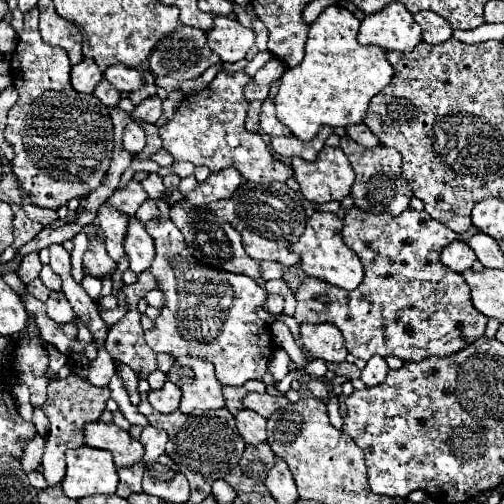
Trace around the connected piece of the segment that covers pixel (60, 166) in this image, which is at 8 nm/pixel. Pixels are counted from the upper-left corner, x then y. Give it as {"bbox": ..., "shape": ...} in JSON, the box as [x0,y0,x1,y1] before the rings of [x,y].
{"bbox":[5,9,113,209],"shape":[[[39,9],[23,13],[23,31],[19,33],[19,43],[11,55],[11,77],[13,85],[19,91],[19,101],[9,109],[5,141],[13,147],[13,171],[19,177],[21,189],[29,195],[39,207],[59,209],[67,201],[79,195],[89,195],[101,185],[105,177],[111,155],[113,155],[113,123],[105,107],[97,103],[93,95],[81,95],[73,91],[69,81],[71,63],[63,49],[45,43],[39,35]]]}

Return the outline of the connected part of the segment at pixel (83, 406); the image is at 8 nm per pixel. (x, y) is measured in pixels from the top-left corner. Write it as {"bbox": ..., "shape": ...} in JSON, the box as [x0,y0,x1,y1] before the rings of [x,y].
{"bbox":[41,375,109,487],"shape":[[[69,375],[67,379],[53,379],[49,383],[47,401],[41,407],[43,413],[49,419],[49,435],[45,443],[45,451],[41,457],[41,473],[49,487],[59,485],[65,477],[65,451],[77,449],[83,445],[83,427],[91,421],[97,421],[99,415],[105,409],[105,403],[109,399],[109,389],[93,387],[87,379],[79,379],[75,375]]]}

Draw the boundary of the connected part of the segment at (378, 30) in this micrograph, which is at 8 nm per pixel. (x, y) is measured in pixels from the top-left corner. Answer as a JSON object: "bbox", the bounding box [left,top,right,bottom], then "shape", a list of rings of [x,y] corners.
{"bbox":[357,1,421,53],"shape":[[[393,1],[383,11],[367,15],[361,21],[357,41],[361,45],[377,45],[383,51],[395,49],[407,53],[421,41],[421,29],[405,5]]]}

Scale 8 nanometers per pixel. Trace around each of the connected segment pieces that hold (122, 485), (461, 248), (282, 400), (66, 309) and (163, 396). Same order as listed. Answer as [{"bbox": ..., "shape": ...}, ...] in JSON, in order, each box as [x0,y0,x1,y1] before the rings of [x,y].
[{"bbox":[119,463,143,497],"shape":[[[135,463],[133,467],[121,467],[119,473],[119,497],[129,497],[131,493],[141,493],[141,479],[143,479],[143,463]]]},{"bbox":[441,241,475,273],"shape":[[[453,241],[449,247],[445,247],[441,251],[441,261],[445,267],[457,271],[457,273],[463,273],[467,271],[473,263],[475,263],[475,255],[469,247],[465,247],[465,243],[461,241]]]},{"bbox":[243,393,287,417],"shape":[[[247,393],[243,397],[243,407],[259,413],[261,417],[269,417],[273,411],[283,409],[287,405],[285,395],[269,395],[269,393]]]},{"bbox":[45,291,73,323],"shape":[[[51,291],[49,299],[45,301],[45,307],[47,307],[47,315],[53,321],[57,321],[57,323],[69,323],[69,321],[73,321],[73,309],[69,307],[69,301],[65,299],[63,293]]]},{"bbox":[149,383,181,413],"shape":[[[165,383],[163,389],[149,393],[149,403],[159,413],[173,413],[179,409],[181,389],[175,383]]]}]

